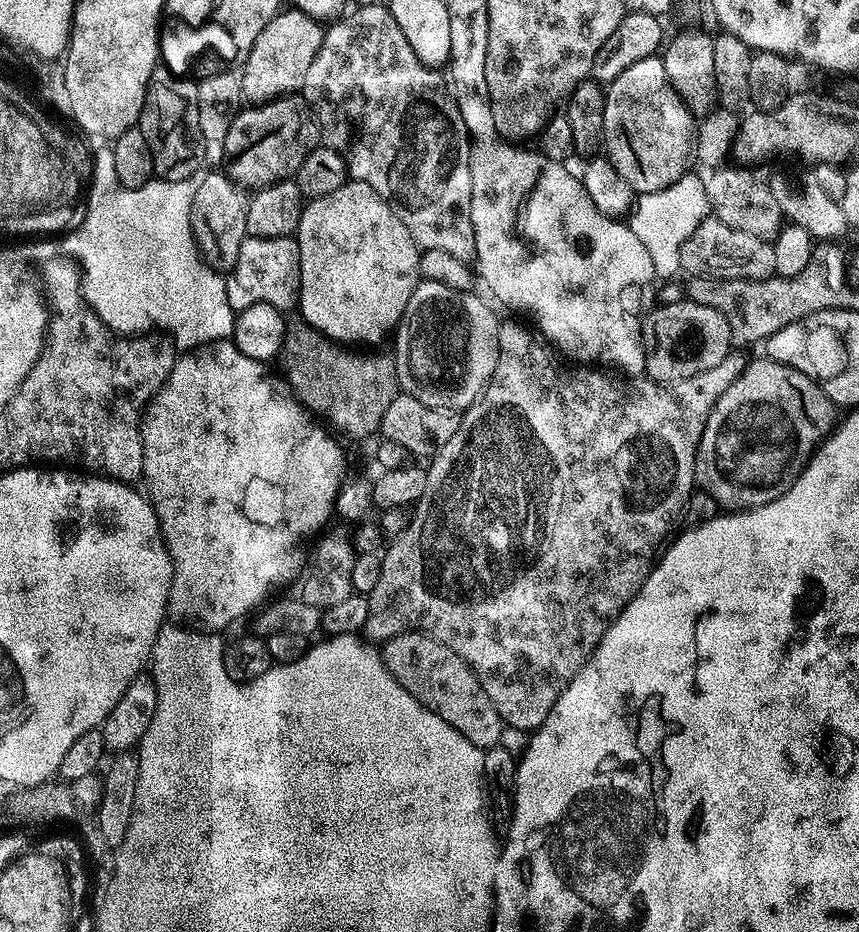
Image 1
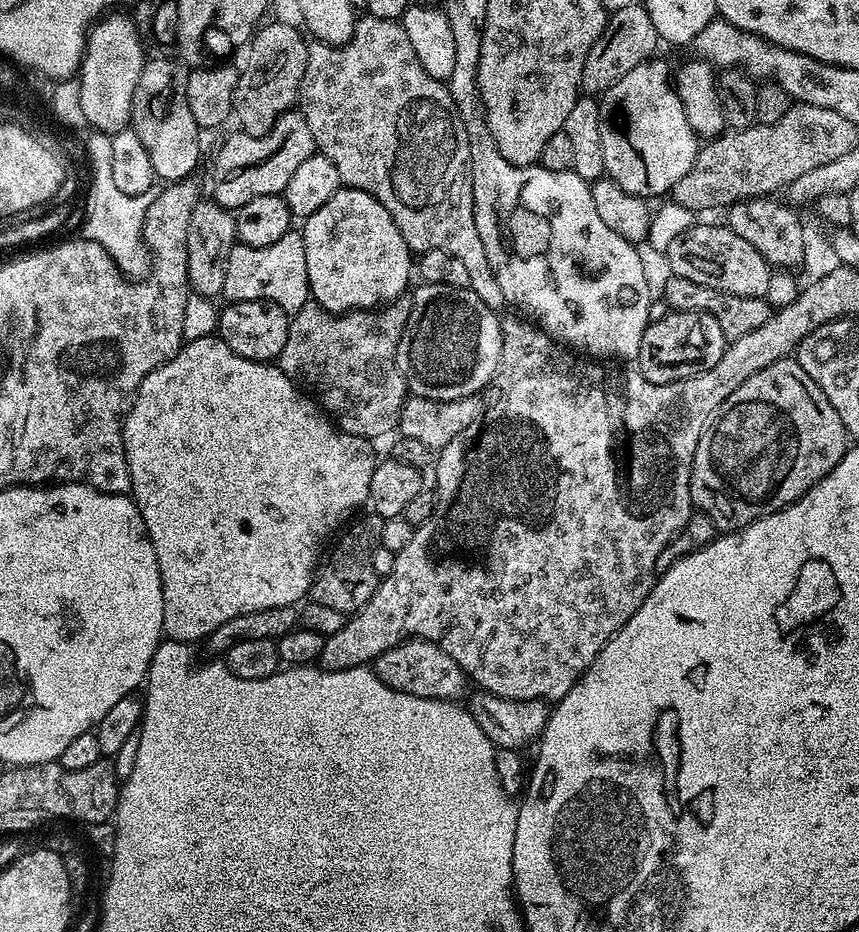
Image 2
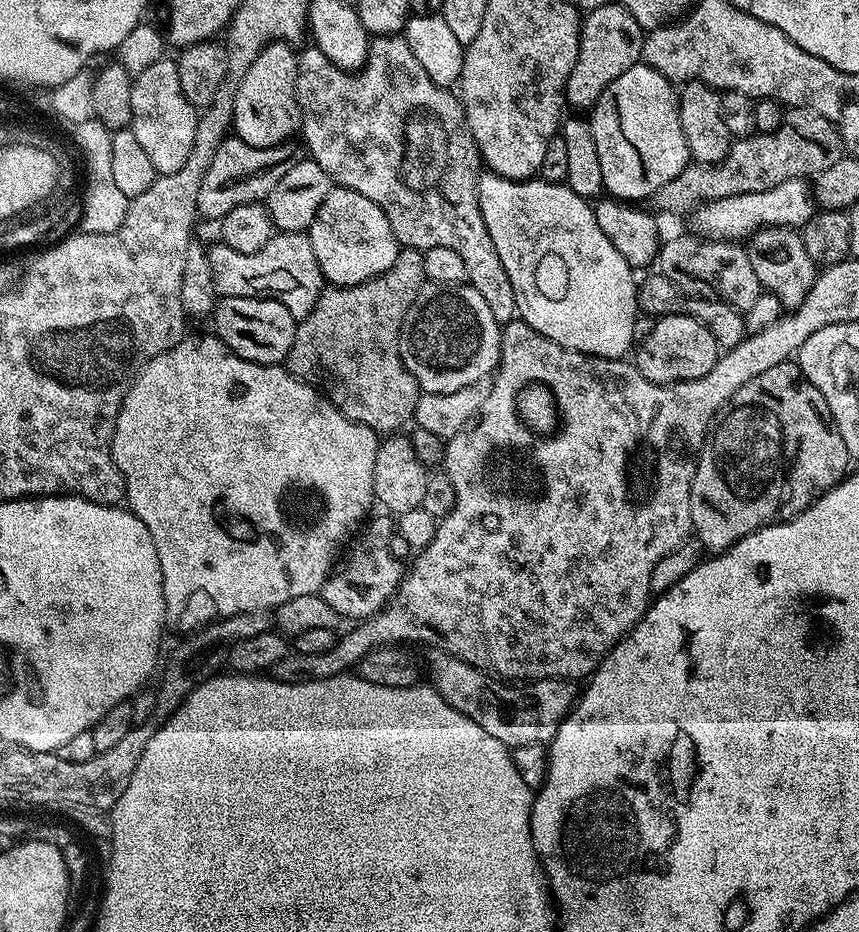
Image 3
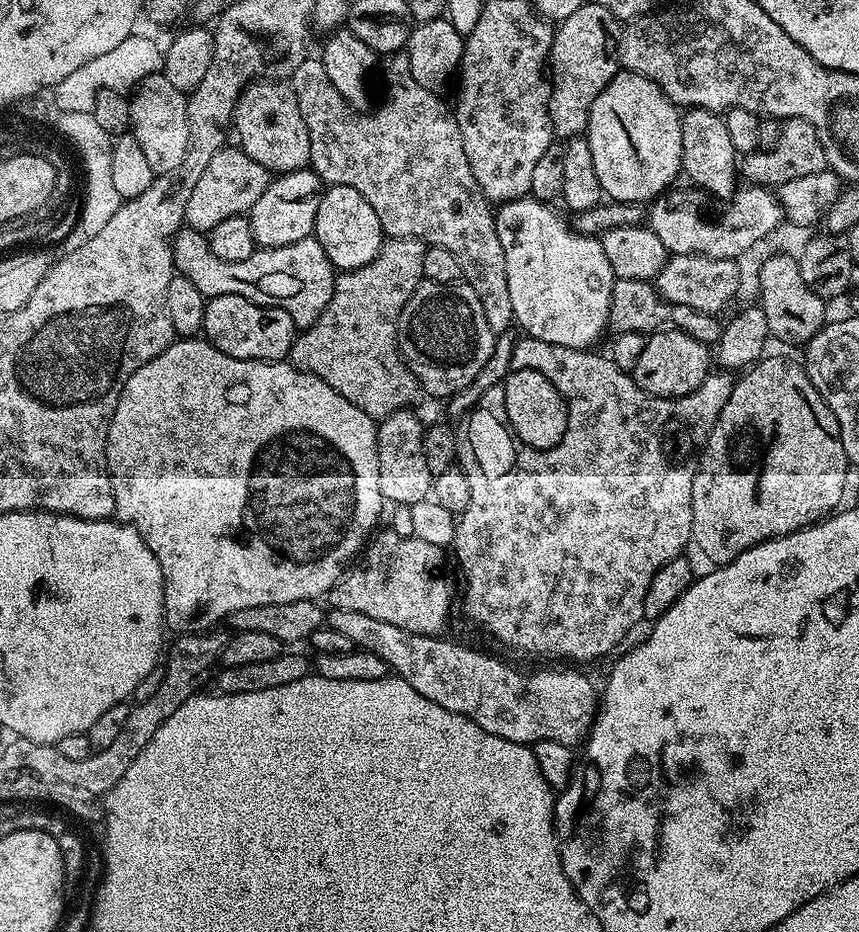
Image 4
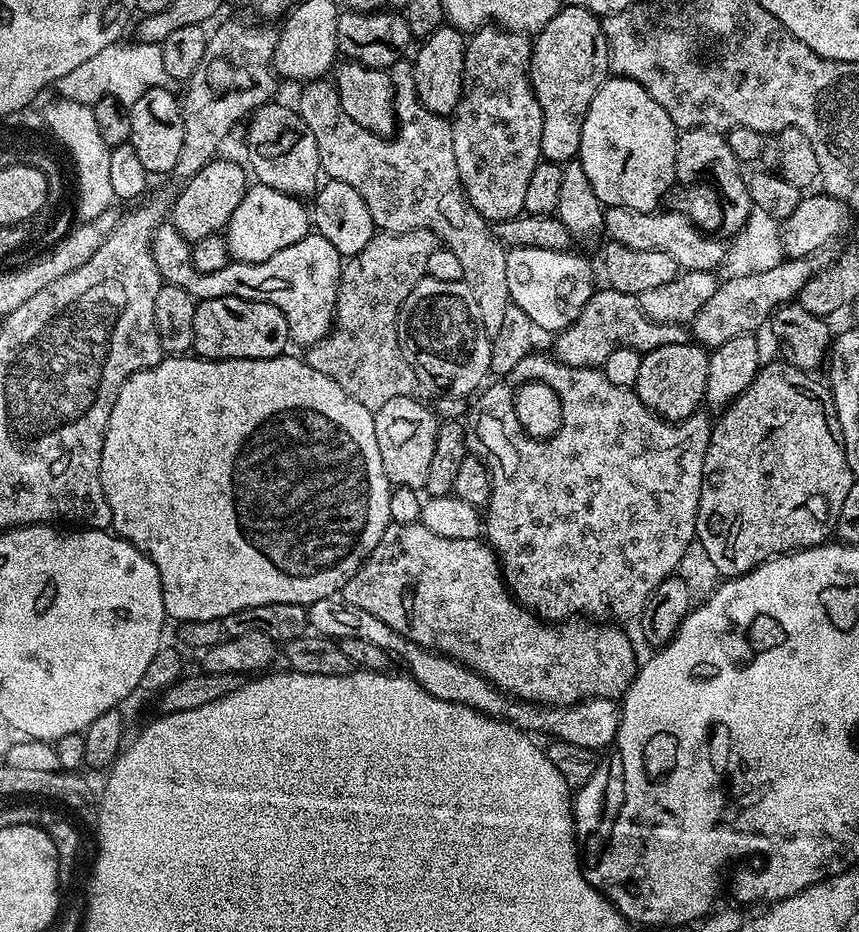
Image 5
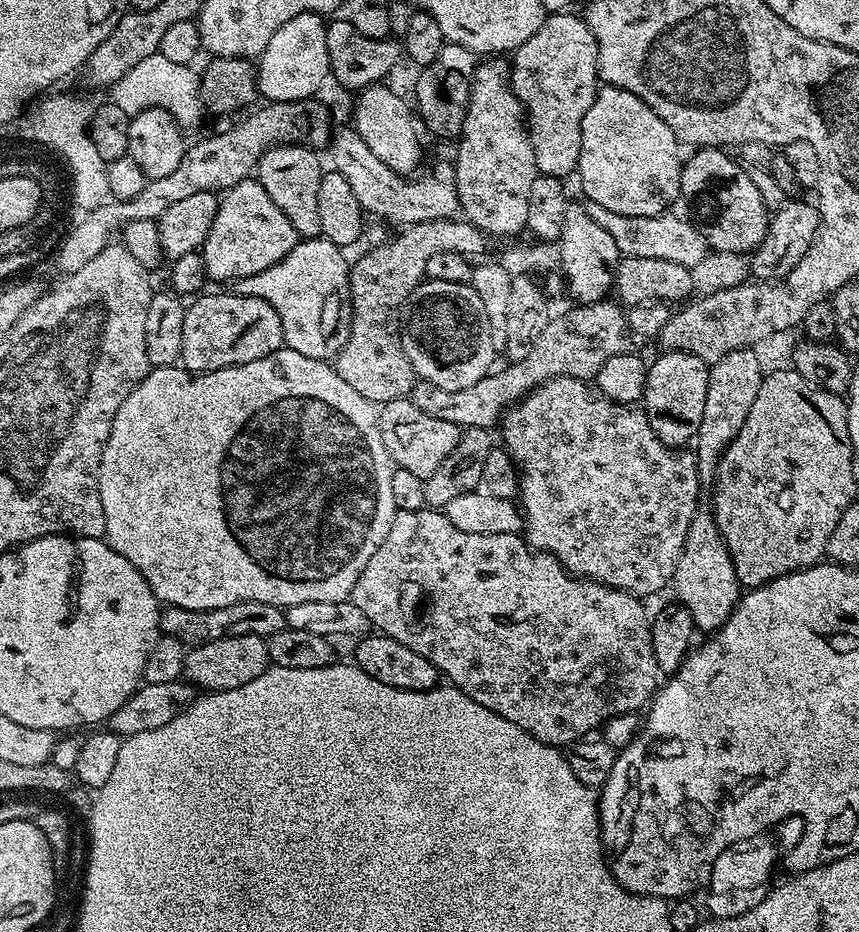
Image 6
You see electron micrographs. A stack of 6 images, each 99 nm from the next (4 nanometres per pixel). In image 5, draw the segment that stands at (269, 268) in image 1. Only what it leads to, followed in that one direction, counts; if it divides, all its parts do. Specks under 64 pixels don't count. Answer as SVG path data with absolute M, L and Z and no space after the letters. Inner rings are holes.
M170 222L160 224L154 230L151 250L161 281L181 287L196 302L214 298L242 298L278 306L288 323L288 334L293 345L317 344L332 328L336 315L336 287L340 284L342 257L319 234L303 236L298 242L294 242L294 246L278 250L274 258L266 258L266 262L230 262L222 266L222 270L214 270L214 274L202 274L194 270L192 244L183 240Z

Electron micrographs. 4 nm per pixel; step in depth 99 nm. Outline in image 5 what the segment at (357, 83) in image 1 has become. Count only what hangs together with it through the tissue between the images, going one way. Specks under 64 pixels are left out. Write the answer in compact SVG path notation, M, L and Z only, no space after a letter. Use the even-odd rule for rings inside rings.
M405 58L396 61L390 69L392 87L396 89L396 130L391 138L375 136L370 130L362 130L358 122L354 122L342 110L342 102L338 98L335 87L327 79L307 81L300 92L298 111L300 117L310 126L310 134L314 134L314 142L318 142L318 158L323 175L330 180L346 182L346 186L354 186L366 202L366 210L370 210L373 225L382 232L409 232L415 228L425 228L434 233L441 245L447 246L458 257L462 266L463 282L470 286L470 294L474 294L474 302L478 302L478 310L485 318L499 318L506 314L510 298L510 286L506 286L506 258L508 252L496 238L478 210L468 200L458 174L458 162L454 162L454 138L452 125L445 117L434 114L422 106L416 93L416 83L412 73L412 60Z

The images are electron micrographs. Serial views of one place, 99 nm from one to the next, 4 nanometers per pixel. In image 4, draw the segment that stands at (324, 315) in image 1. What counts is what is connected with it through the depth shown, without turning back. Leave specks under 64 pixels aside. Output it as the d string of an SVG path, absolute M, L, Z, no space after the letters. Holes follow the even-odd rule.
M337 184L323 189L318 202L314 235L322 250L326 250L326 258L332 263L333 269L340 272L366 266L366 262L376 257L386 239L378 222L378 214L374 214L374 206L370 206L370 202L366 202L358 190Z

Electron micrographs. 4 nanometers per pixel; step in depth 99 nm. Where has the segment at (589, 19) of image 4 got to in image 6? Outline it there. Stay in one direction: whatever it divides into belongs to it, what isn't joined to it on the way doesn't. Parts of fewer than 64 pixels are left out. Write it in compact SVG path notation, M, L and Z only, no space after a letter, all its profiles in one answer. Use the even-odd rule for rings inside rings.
M561 10L545 15L544 25L530 38L526 38L526 42L522 42L522 46L518 46L510 56L512 92L520 99L520 105L524 108L536 171L542 176L568 178L568 175L576 172L582 150L582 118L586 118L586 110L590 110L598 91L596 39L583 15L571 16L570 13L571 11Z

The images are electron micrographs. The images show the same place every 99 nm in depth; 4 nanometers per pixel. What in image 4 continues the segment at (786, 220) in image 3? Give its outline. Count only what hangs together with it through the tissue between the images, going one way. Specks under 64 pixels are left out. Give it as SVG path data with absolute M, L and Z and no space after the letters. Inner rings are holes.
M763 186L741 187L732 197L730 207L732 209L717 220L703 220L688 208L656 208L649 216L647 213L646 224L658 234L658 238L662 238L662 246L666 246L669 254L698 254L736 260L740 255L750 253L757 243L766 240L786 220L777 193Z

